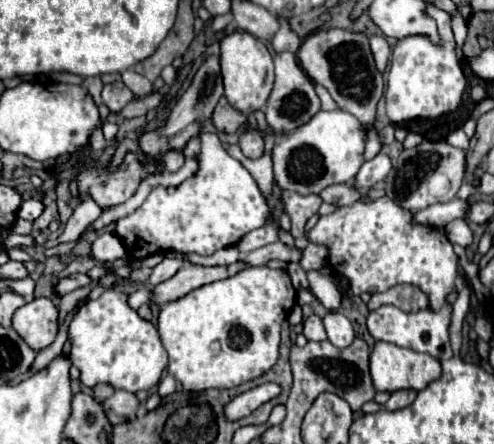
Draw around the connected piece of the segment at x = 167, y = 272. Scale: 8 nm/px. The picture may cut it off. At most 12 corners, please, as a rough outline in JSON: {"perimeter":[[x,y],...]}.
{"perimeter":[[164,258],[152,270],[148,284],[172,278],[180,270],[182,260]]}

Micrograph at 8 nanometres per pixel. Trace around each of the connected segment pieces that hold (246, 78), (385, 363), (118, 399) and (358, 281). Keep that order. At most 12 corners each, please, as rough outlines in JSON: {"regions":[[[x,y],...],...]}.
{"regions":[[[258,38],[220,42],[224,96],[242,114],[266,104],[274,62]],[[376,342],[378,392],[424,390],[442,366],[428,354]],[[116,390],[102,402],[108,422],[136,418],[138,400],[132,392]],[[388,196],[306,234],[346,296],[414,284],[440,308],[458,256]]]}

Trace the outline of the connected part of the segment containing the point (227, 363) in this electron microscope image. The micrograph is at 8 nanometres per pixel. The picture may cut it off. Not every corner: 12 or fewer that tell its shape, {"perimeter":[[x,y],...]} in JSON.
{"perimeter":[[244,268],[162,306],[168,372],[234,388],[278,360],[288,272]]}

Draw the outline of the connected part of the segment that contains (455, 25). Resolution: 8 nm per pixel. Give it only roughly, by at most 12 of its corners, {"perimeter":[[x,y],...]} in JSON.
{"perimeter":[[458,14],[452,18],[452,30],[458,48],[466,42],[468,26]]}

